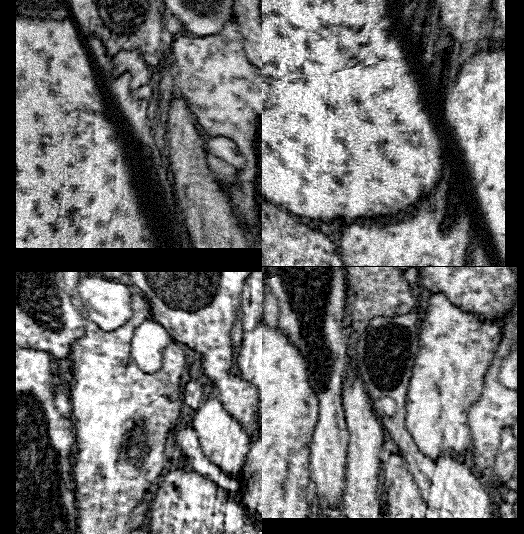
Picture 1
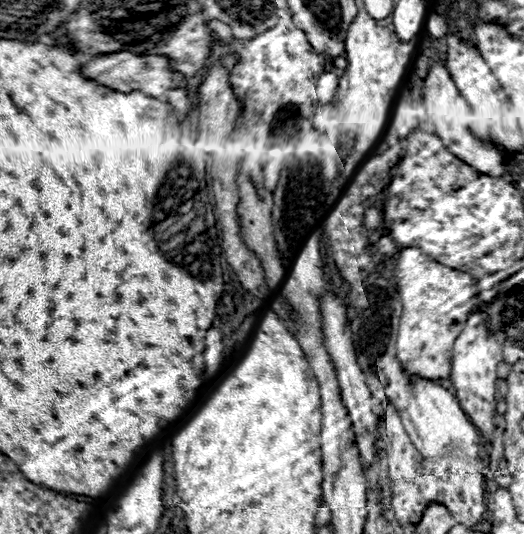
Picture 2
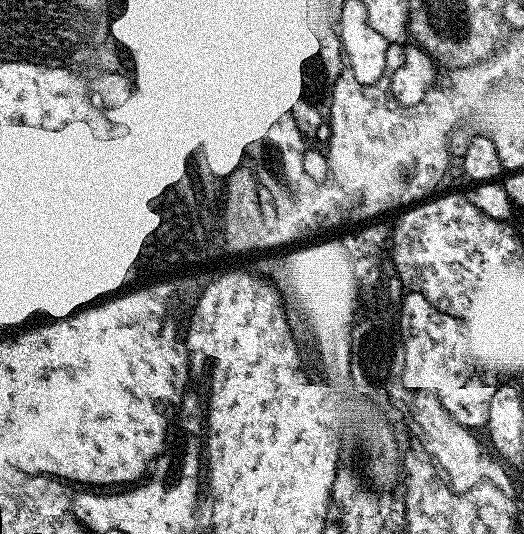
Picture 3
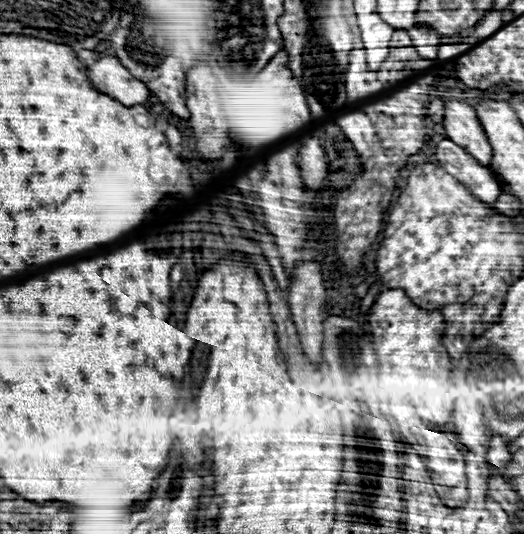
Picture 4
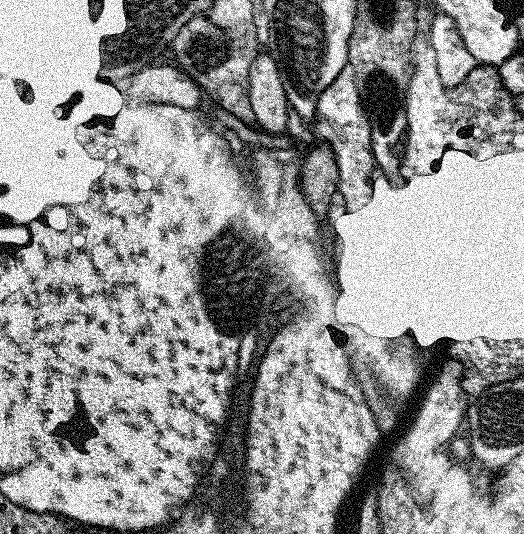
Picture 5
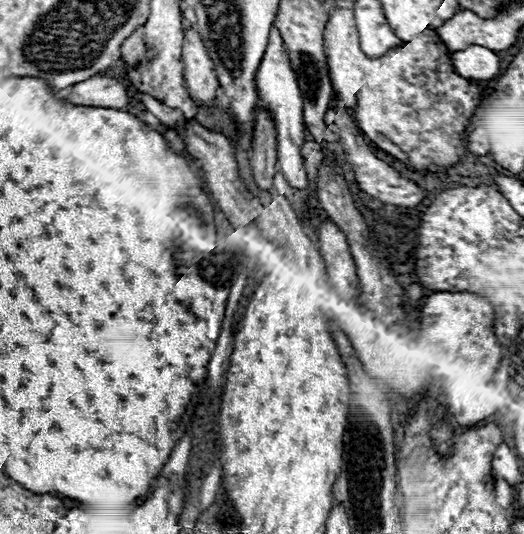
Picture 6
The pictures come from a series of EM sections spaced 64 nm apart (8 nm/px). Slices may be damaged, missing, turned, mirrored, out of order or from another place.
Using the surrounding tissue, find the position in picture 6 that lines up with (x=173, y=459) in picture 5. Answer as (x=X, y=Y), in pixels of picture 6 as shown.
(x=149, y=424)

